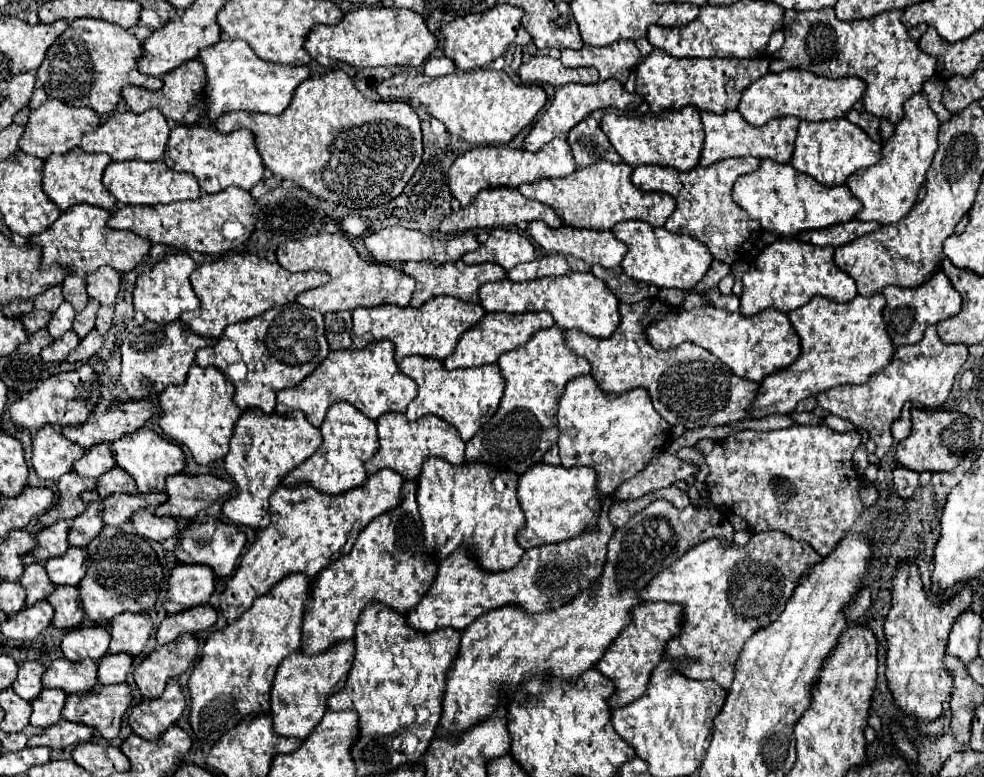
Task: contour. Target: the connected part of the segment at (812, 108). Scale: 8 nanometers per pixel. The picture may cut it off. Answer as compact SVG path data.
M786 69L784 73L768 73L754 81L740 99L738 111L750 125L764 125L770 119L794 115L802 121L826 121L844 117L852 105L864 95L866 85L858 77L826 79L804 69Z

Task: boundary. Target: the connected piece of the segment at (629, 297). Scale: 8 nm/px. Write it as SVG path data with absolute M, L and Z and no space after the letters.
M592 265L592 273L606 283L606 287L616 295L622 303L638 303L640 299L656 297L658 289L648 283L638 283L636 279L628 279L620 269L604 269L600 265Z

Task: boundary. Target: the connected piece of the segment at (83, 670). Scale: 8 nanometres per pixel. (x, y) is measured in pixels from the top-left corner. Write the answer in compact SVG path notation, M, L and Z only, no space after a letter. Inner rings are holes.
M54 659L50 667L42 675L44 687L58 687L64 693L84 693L96 685L96 663L92 659L84 659L72 663L68 659Z

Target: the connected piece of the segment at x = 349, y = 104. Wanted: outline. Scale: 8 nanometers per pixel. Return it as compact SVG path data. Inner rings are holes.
M328 71L322 77L310 77L294 91L292 103L288 109L278 115L262 115L262 113L248 113L248 111L230 111L222 115L216 123L216 129L222 133L248 127L254 133L258 153L264 165L282 179L288 179L300 185L312 195L328 201L342 203L348 209L364 209L364 207L378 207L402 193L406 181L414 175L416 167L420 165L422 155L422 133L420 133L420 119L408 103L402 101L370 101L366 99L352 83L352 79L342 71Z

